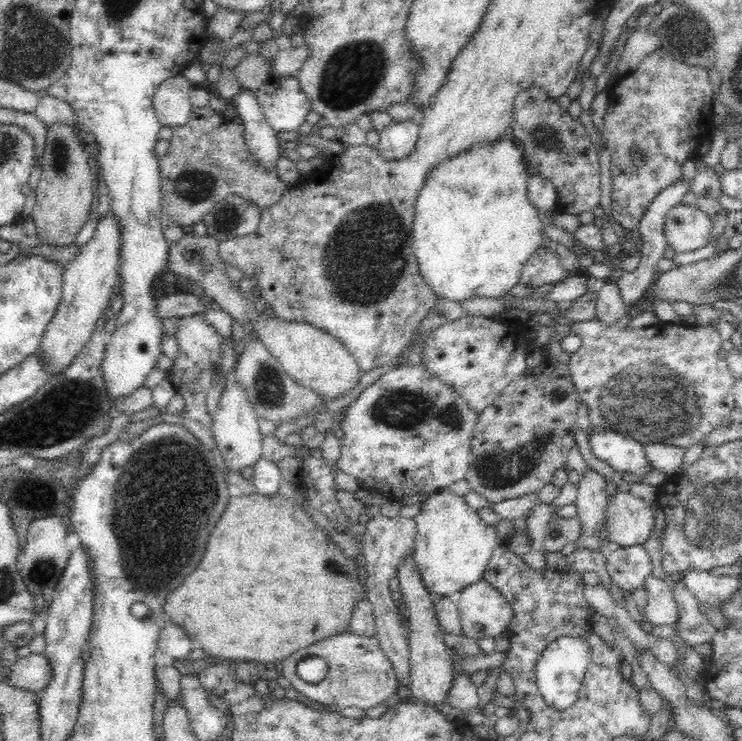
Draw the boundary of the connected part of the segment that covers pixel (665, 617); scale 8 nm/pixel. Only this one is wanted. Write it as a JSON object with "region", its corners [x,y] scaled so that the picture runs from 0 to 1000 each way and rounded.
{"region":[[[876,775],[867,791],[873,798],[868,834],[883,845],[910,845],[914,837],[914,814],[908,810],[903,789]]]}

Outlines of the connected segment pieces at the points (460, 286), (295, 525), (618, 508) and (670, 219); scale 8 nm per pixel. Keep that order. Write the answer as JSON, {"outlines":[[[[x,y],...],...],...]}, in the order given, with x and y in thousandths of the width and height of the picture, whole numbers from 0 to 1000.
{"outlines":[[[[687,178],[682,182],[663,190],[662,193],[650,193],[642,196],[639,200],[632,200],[629,204],[615,206],[605,211],[601,216],[593,217],[580,232],[575,242],[571,244],[559,273],[559,290],[557,300],[557,339],[563,352],[566,370],[570,378],[578,386],[582,386],[589,404],[601,402],[602,405],[612,405],[623,410],[631,402],[677,402],[681,397],[687,394],[687,389],[693,389],[701,381],[701,367],[706,360],[706,355],[720,343],[732,329],[733,317],[728,285],[712,270],[712,240],[717,236],[706,206],[701,200],[698,192],[689,184]]],[[[348,664],[326,667],[325,671],[313,671],[309,673],[302,688],[302,696],[296,696],[296,704],[291,704],[288,715],[280,723],[280,737],[278,748],[272,750],[272,758],[267,767],[251,777],[251,783],[224,806],[220,815],[220,825],[228,831],[228,837],[239,842],[247,852],[263,866],[278,885],[296,885],[303,891],[323,891],[350,893],[368,893],[376,896],[381,889],[396,883],[399,877],[423,869],[437,860],[443,860],[456,854],[466,854],[470,837],[474,834],[477,814],[493,808],[495,798],[485,789],[482,761],[476,754],[464,749],[456,737],[446,729],[445,723],[438,721],[437,714],[423,706],[416,695],[406,686],[406,682],[392,673],[387,673],[377,667],[354,668]]],[[[832,660],[825,669],[819,669],[815,696],[821,729],[841,740],[867,735],[881,711],[877,680],[848,663]]],[[[912,275],[898,287],[894,312],[900,333],[914,340],[933,340],[958,324],[957,293],[935,277]]]]}

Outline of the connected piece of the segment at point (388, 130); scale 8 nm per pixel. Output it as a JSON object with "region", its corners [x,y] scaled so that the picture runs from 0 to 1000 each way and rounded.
{"region":[[[557,159],[543,165],[528,163],[511,178],[509,205],[520,216],[542,216],[561,200],[565,165]]]}

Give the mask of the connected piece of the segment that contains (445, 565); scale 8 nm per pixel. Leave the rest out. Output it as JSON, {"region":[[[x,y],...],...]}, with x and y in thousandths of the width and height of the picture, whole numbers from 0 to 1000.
{"region":[[[589,660],[580,665],[573,676],[566,677],[567,691],[558,696],[561,721],[557,727],[557,748],[570,787],[586,806],[616,804],[623,794],[642,788],[651,781],[655,761],[660,760],[666,738],[675,733],[668,723],[667,711],[652,706],[643,690],[631,684],[625,669],[617,669],[601,660]]]}

